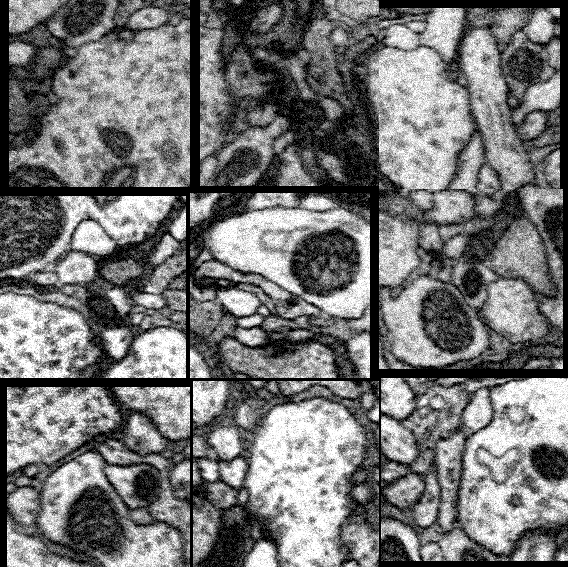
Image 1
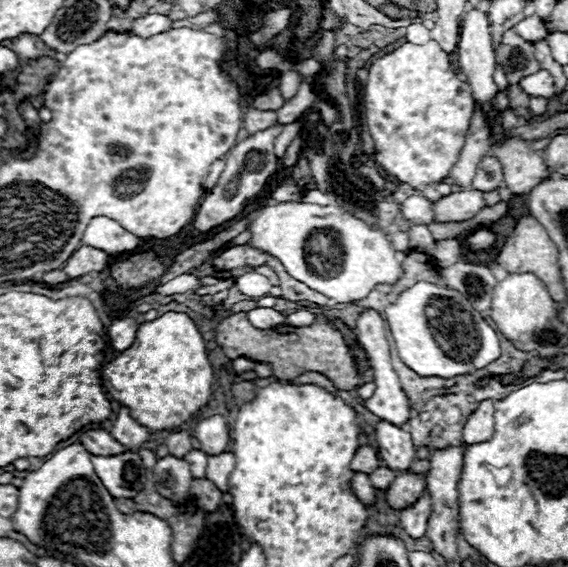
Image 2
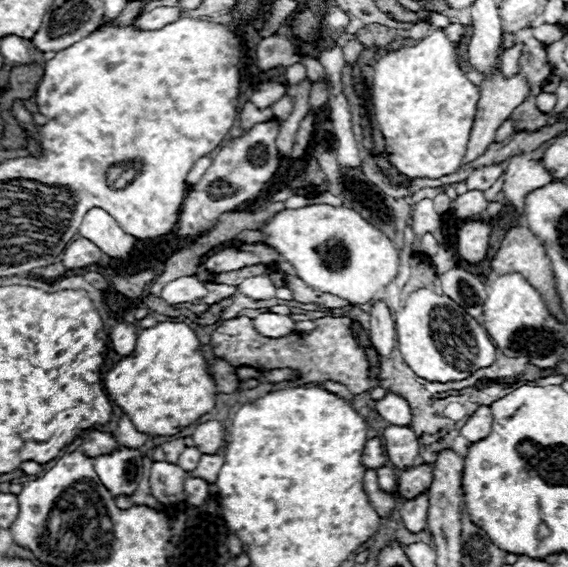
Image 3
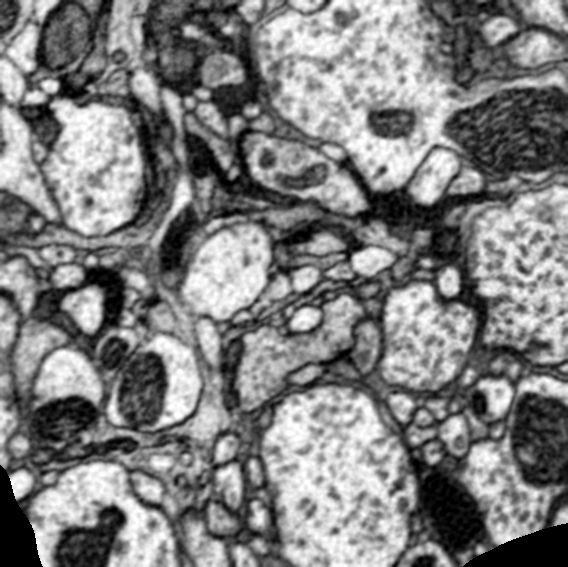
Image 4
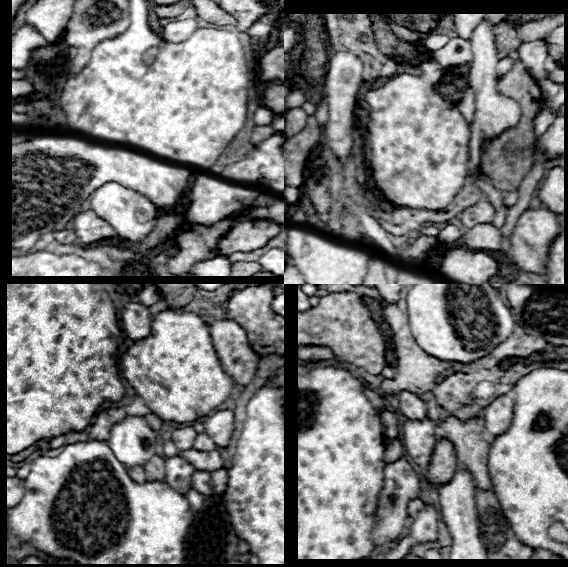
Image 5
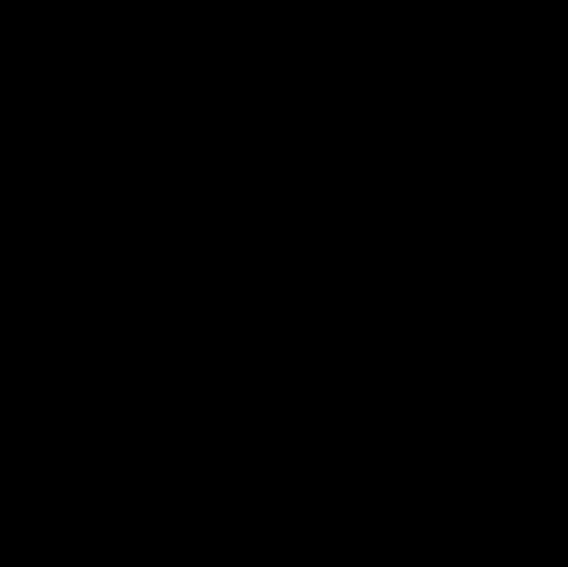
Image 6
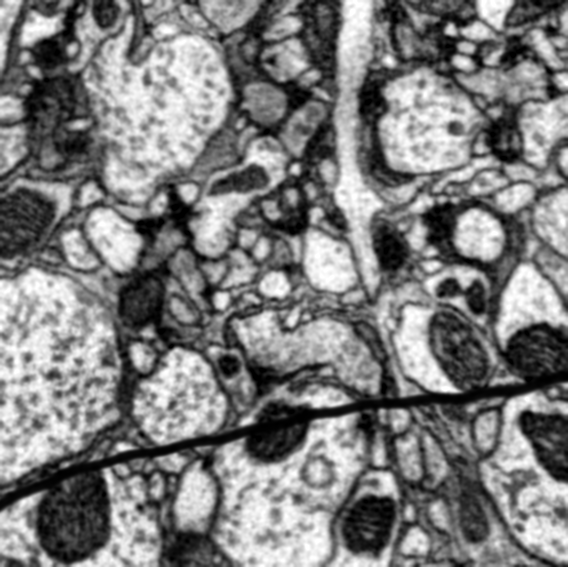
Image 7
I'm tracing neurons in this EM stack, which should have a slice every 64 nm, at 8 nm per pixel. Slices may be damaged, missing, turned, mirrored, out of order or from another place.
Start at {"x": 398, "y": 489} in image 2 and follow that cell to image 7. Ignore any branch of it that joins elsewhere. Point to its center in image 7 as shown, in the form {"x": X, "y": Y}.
{"x": 438, "y": 469}

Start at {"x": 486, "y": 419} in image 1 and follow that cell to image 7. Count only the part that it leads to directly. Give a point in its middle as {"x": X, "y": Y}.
{"x": 487, "y": 425}

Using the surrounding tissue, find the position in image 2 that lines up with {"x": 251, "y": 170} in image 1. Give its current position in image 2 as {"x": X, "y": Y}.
{"x": 256, "y": 170}

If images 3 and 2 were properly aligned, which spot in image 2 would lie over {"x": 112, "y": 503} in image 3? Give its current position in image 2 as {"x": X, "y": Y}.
{"x": 111, "y": 499}

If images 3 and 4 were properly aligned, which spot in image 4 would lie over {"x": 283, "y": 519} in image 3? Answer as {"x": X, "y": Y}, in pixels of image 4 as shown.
{"x": 361, "y": 512}

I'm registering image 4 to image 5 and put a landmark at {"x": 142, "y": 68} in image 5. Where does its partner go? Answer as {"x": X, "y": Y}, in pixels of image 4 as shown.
{"x": 351, "y": 24}

